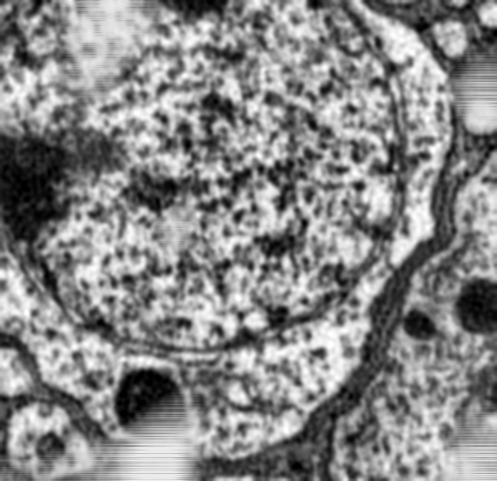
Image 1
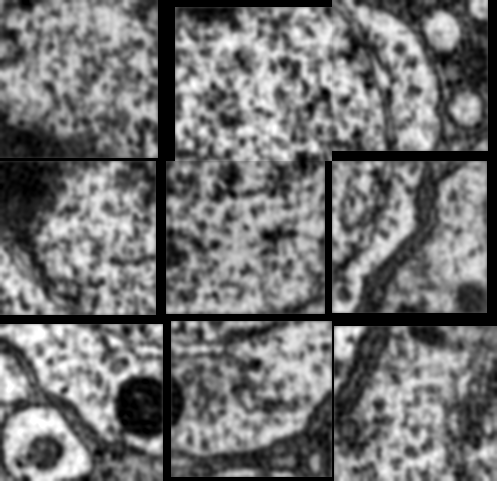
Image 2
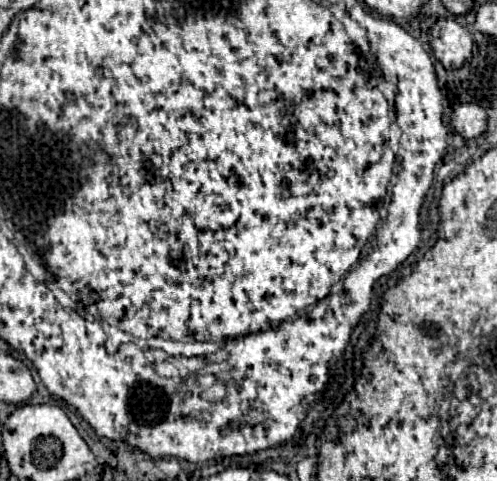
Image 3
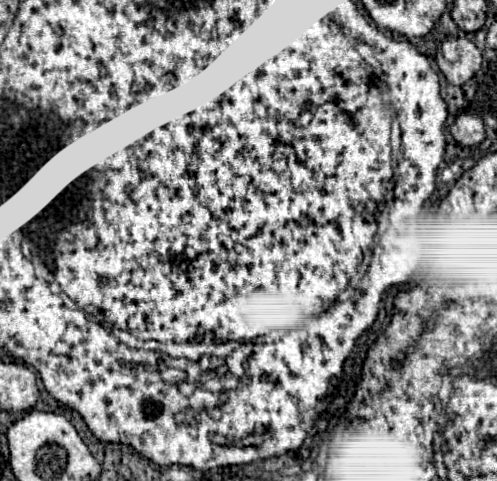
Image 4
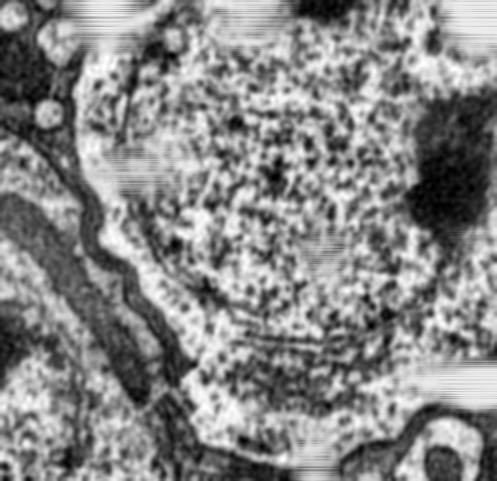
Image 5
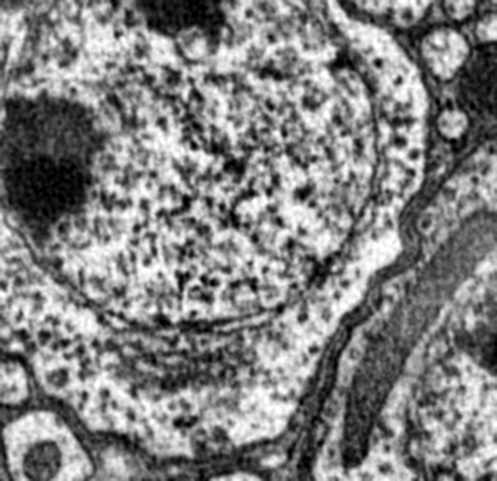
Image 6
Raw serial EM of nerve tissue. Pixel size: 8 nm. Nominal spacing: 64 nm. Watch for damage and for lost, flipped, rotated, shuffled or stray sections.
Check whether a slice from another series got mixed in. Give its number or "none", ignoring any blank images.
none

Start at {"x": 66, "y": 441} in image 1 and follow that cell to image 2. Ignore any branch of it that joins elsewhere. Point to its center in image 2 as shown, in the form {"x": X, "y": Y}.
{"x": 64, "y": 458}

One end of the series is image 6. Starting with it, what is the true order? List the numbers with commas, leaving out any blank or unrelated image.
6, 5, 4, 3, 2, 1

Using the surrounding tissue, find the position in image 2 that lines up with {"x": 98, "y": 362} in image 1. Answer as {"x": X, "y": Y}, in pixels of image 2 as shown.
{"x": 95, "y": 365}

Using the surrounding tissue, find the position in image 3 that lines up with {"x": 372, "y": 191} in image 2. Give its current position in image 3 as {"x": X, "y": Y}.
{"x": 382, "y": 199}

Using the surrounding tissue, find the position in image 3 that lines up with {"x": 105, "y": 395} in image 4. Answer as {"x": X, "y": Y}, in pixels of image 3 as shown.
{"x": 100, "y": 388}

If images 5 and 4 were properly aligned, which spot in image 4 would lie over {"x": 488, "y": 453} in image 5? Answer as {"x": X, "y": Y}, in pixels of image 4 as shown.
{"x": 4, "y": 450}

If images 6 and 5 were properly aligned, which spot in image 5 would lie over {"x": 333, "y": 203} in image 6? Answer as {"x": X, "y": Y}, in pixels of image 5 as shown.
{"x": 172, "y": 194}

